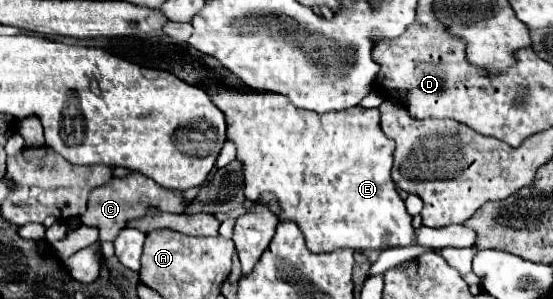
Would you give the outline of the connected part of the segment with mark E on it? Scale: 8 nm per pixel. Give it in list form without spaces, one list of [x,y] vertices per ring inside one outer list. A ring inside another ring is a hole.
[[[205,85],[211,101],[223,111],[225,121],[227,121],[227,137],[237,145],[237,159],[243,163],[243,175],[245,175],[245,197],[249,201],[257,201],[261,193],[269,191],[277,197],[279,207],[283,209],[283,219],[295,219],[299,229],[305,235],[305,243],[309,247],[309,251],[313,253],[329,253],[333,249],[339,247],[351,247],[351,249],[387,249],[387,247],[405,247],[405,245],[425,245],[425,247],[433,247],[435,251],[441,251],[443,247],[475,247],[477,241],[477,233],[465,225],[447,225],[445,229],[429,229],[429,227],[421,227],[417,233],[413,233],[413,225],[411,225],[411,215],[405,209],[403,199],[397,193],[395,183],[391,181],[391,167],[393,167],[393,151],[395,145],[391,139],[385,137],[385,133],[381,131],[379,125],[379,109],[361,109],[361,107],[353,107],[353,109],[345,109],[345,111],[329,111],[329,113],[313,113],[307,109],[299,109],[295,107],[287,97],[275,95],[275,93],[245,93],[245,91],[237,91],[233,93],[233,89],[221,89],[221,85]]]

